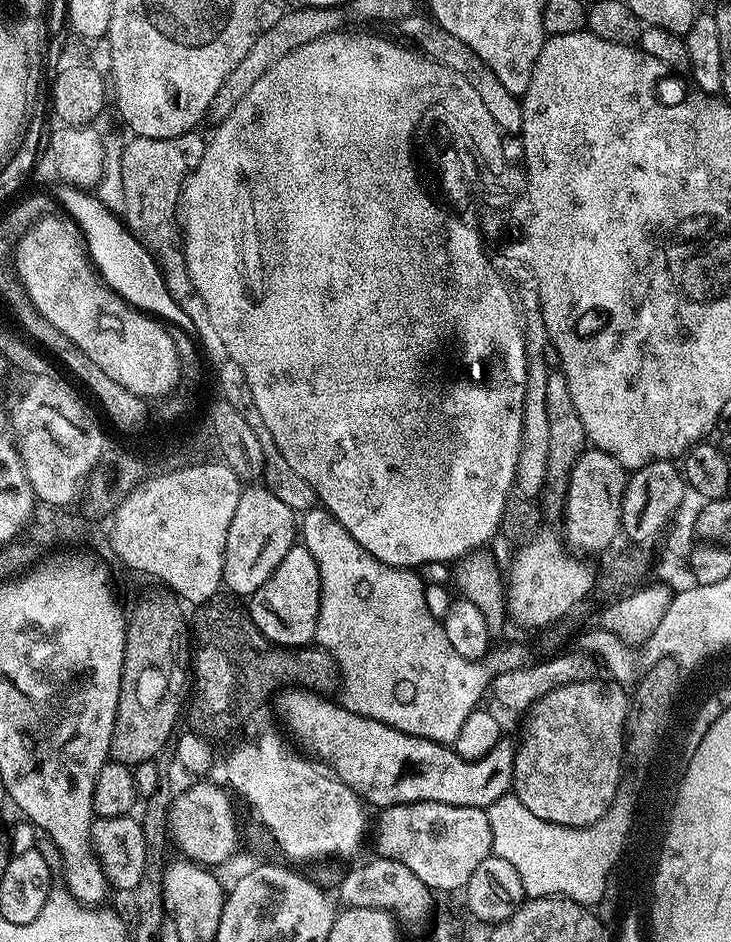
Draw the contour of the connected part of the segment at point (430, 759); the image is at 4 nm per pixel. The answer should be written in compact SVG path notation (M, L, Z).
M288 690L279 697L280 708L284 711L284 720L288 728L300 740L308 744L316 744L316 752L324 760L332 763L338 779L350 787L376 810L383 810L399 804L422 802L438 802L450 806L474 806L487 809L498 798L509 795L514 774L514 758L517 745L511 744L508 738L502 738L486 754L477 760L467 760L457 754L455 747L439 744L426 738L418 738L414 734L406 734L402 730L394 730L394 726L386 726L386 722L378 722L374 718L360 716L344 707L343 703L327 696L303 690Z

